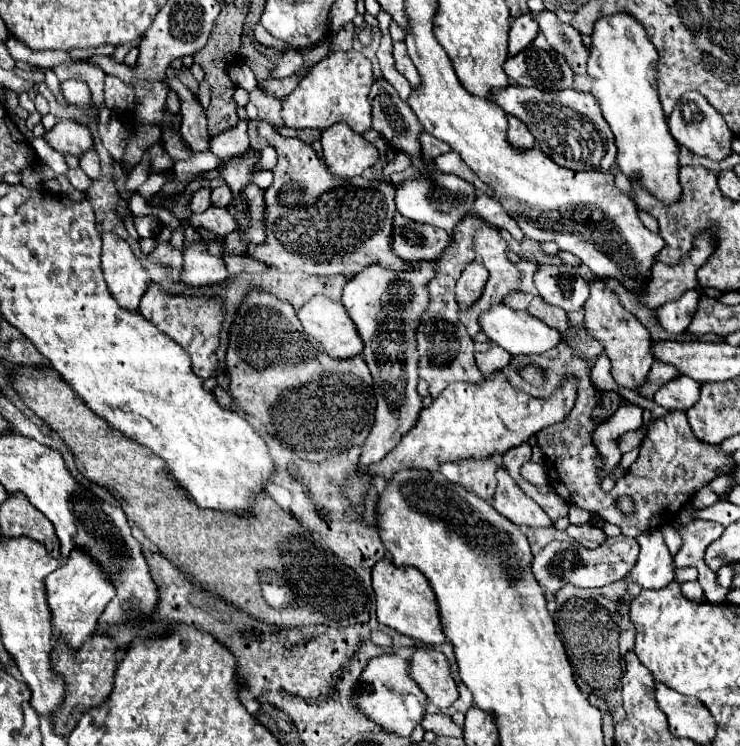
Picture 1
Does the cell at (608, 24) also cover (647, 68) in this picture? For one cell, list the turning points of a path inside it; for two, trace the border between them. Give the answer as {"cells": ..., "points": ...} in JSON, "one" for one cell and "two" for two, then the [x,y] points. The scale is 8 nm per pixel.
{"cells":"one","points":[[617,54]]}

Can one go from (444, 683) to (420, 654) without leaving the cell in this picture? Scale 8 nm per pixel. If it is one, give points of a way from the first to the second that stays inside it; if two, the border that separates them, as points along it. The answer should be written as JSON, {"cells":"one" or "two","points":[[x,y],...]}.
{"cells":"one","points":[[430,671]]}

